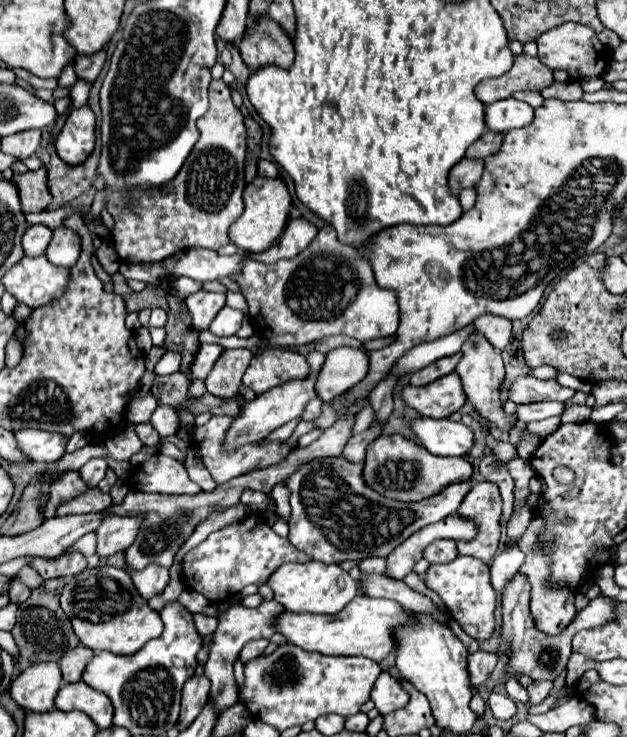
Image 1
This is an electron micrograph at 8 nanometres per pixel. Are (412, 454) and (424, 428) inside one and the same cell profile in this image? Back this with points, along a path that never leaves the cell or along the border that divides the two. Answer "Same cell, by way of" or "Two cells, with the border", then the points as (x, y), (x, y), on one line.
Two cells, with the border (420, 444), (422, 444), (428, 451), (430, 451), (431, 454), (437, 456), (458, 456), (463, 458), (468, 457)

